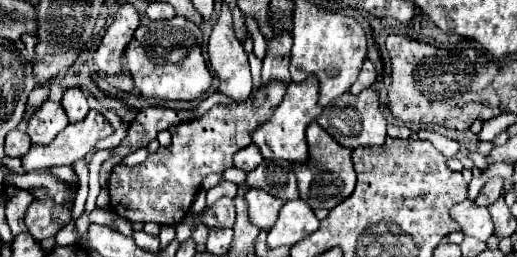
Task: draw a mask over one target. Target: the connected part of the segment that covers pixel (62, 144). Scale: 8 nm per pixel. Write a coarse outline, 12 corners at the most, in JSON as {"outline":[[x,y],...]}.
{"outline":[[98,112],[68,124],[50,144],[30,146],[26,172],[72,166],[114,132]]}

